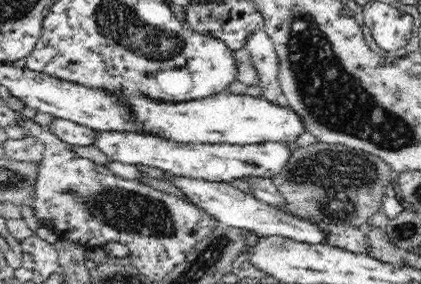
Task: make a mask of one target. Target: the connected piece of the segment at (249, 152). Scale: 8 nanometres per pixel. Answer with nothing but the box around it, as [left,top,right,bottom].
[96,132,293,182]

